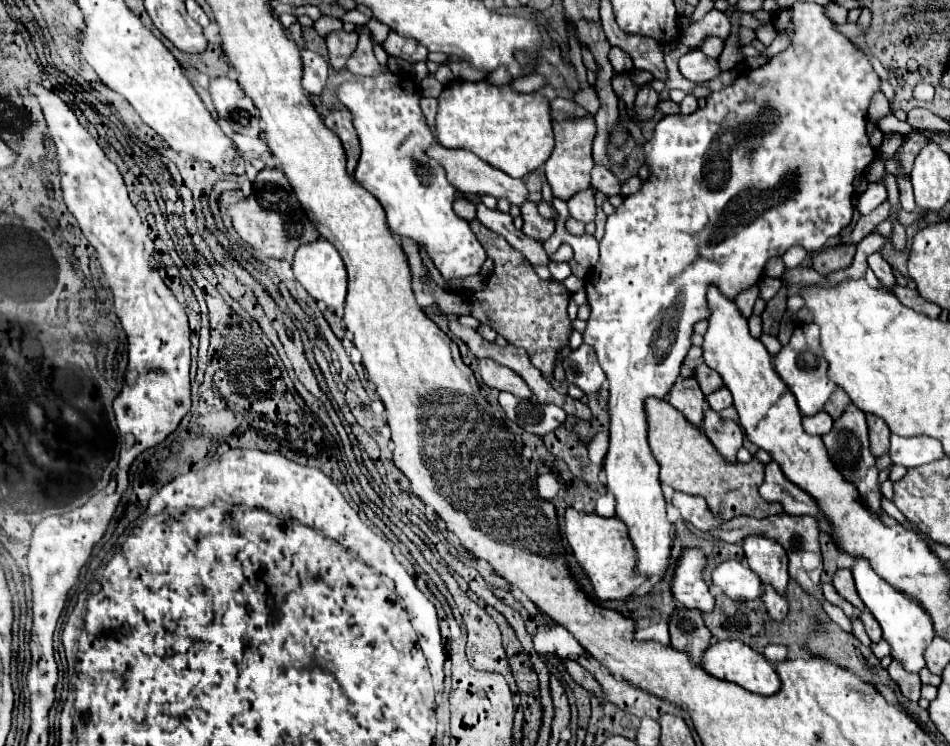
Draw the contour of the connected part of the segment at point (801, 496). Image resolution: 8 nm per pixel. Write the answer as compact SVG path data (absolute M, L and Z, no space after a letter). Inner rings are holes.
M768 462L764 466L764 484L760 486L760 496L768 502L780 502L784 506L784 512L788 514L810 514L816 520L824 522L822 514L818 512L818 506L814 506L814 500L804 492L798 490L786 476L782 474L780 466L776 462Z

